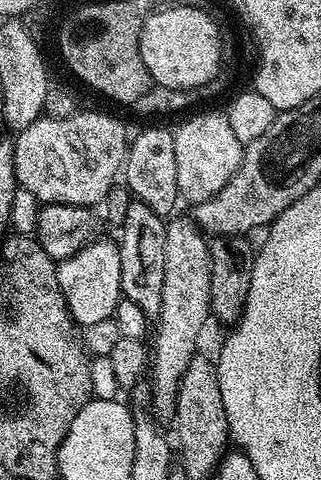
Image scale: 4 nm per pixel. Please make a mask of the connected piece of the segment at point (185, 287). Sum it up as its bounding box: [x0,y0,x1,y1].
[149,218,212,420]

